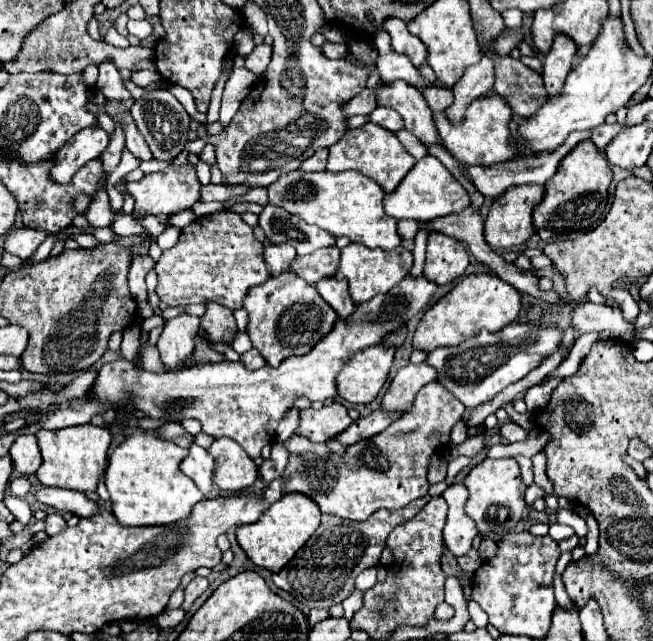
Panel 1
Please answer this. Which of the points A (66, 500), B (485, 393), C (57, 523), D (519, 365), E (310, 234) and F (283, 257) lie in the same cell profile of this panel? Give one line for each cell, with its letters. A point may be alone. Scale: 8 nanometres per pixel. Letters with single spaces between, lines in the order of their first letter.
A
B D
C
E
F

